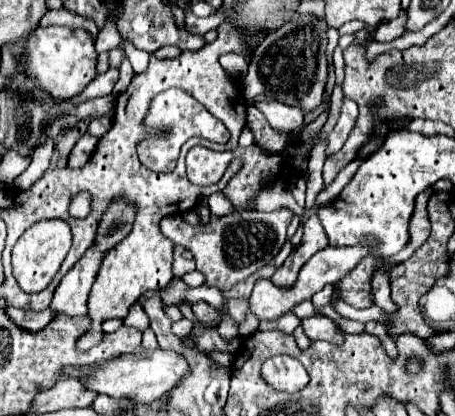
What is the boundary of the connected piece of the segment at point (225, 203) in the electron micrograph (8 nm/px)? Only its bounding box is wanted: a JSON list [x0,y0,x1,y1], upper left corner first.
[208,193,232,215]

